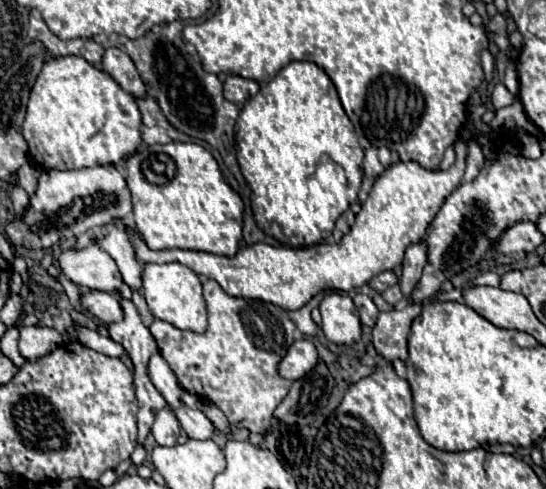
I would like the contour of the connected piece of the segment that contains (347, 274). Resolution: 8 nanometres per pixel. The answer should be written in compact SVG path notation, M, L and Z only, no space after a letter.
M458 158L448 170L426 170L418 162L396 162L376 176L366 202L356 214L350 232L335 244L319 243L307 247L252 244L248 252L238 252L234 258L196 252L196 250L150 250L134 226L128 226L130 242L136 260L150 262L180 262L198 276L216 280L226 294L244 300L264 300L278 304L284 310L300 310L312 296L322 290L352 290L368 282L372 276L402 266L408 246L418 244L432 218L438 214L444 198L462 182L464 160Z

